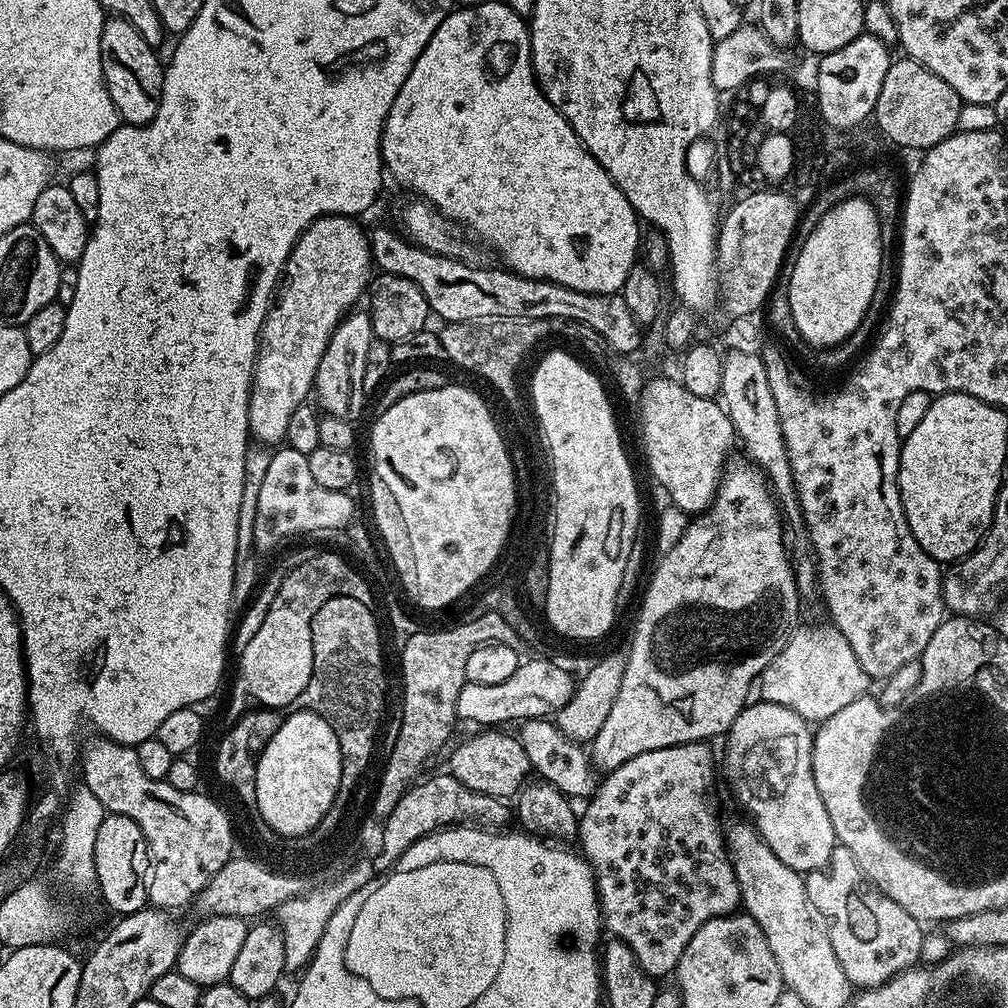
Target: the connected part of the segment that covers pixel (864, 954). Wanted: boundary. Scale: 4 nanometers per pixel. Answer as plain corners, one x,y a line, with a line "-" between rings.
840,854
826,868
807,873
810,902
818,906
824,927
830,934
830,946
846,970
846,978
857,989
876,988
920,960
925,929
898,902
886,898
864,876
855,860

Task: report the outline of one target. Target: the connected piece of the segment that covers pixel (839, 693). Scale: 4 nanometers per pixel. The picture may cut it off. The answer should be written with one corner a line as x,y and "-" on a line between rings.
831,625
801,627
792,633
781,654
766,666
763,671
763,701
769,704
786,706
787,709
794,710
800,717
812,724
821,724
826,718
833,717
834,714
848,706
850,702
858,700
872,684
872,679
860,666
848,640
843,638
840,631

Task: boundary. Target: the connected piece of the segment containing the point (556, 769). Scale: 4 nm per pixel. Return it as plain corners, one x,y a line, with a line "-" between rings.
548,718
523,721
519,728
518,739
522,750
526,750
528,767
539,779
553,784
563,796
591,797
598,787
598,773
592,767
592,757
585,745
566,738
566,734
562,734
556,723

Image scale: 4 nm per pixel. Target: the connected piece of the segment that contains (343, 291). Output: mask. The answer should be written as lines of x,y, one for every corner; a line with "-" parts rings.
320,216
307,230
300,233
298,242
292,248
292,253
289,254
288,261
284,264
282,279
278,285
278,291
275,293
274,303
269,307
268,317
264,319
264,325
260,331
260,345
256,351
256,369
252,375
252,393
250,394
250,406
248,407
248,430
251,439
259,442
261,445
276,446
285,439
287,427
290,418
293,417
294,410
297,410
306,403
309,397
313,395
318,362
322,362
322,354
326,350
326,346
330,342
334,330
340,325
340,321
359,305
356,304
359,300
361,303
362,297
369,287
370,275
368,276
368,271
373,271
374,268
372,252
369,248
369,233
365,230
363,232
356,223
357,221
350,216

